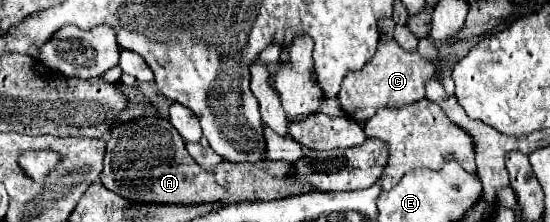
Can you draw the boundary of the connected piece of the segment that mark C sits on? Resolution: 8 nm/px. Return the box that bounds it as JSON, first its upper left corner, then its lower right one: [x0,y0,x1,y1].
[338,40,436,124]

